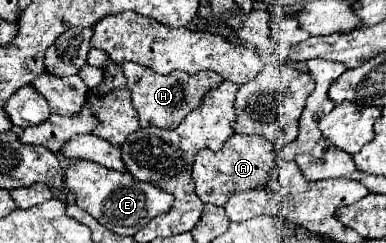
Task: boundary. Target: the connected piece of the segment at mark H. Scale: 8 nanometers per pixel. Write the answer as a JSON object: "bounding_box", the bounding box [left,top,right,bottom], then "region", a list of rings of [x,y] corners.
{"bounding_box":[123,63,223,129],"region":[[[125,63],[123,71],[127,77],[127,87],[131,91],[131,101],[133,107],[137,109],[141,127],[151,127],[151,125],[161,129],[177,127],[191,111],[195,111],[201,105],[205,93],[211,91],[213,87],[219,87],[219,83],[223,81],[221,75],[213,75],[213,71],[201,71],[195,75],[171,71],[169,75],[157,75],[149,67],[137,63]]]}

